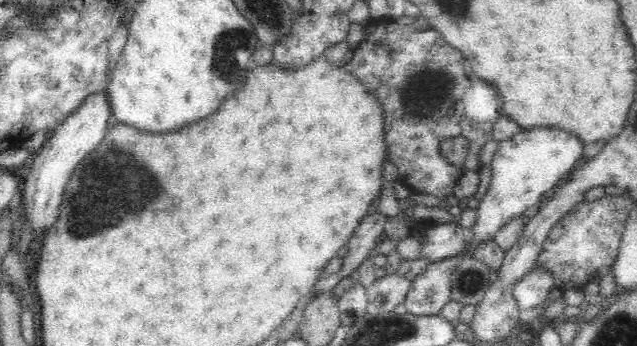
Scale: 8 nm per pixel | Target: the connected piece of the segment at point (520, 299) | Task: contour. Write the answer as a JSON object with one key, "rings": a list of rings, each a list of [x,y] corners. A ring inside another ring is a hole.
{"rings":[[[536,266],[514,286],[514,297],[519,310],[542,307],[549,290],[556,286],[555,281],[551,272]]]}

